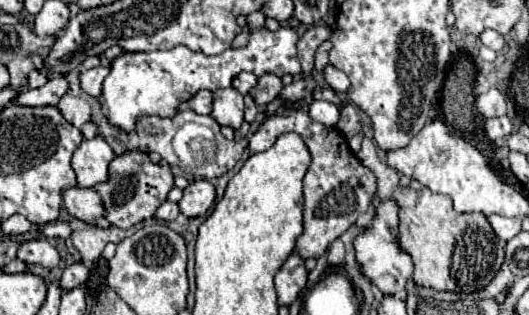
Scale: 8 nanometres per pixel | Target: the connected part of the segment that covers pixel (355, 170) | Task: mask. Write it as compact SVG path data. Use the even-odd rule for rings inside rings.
M296 110L288 116L266 118L260 130L248 142L250 154L270 148L284 132L298 132L312 154L312 164L304 176L304 234L298 238L296 248L304 260L318 258L338 236L342 236L356 222L362 212L370 208L372 196L376 192L376 178L350 152L346 138L334 126L314 122L304 110Z

